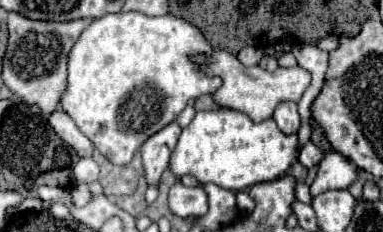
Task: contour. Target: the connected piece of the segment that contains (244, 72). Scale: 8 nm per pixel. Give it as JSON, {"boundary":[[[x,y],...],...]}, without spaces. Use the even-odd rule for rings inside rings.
{"boundary":[[[213,49],[211,55],[193,55],[191,61],[197,63],[199,69],[205,75],[221,77],[223,83],[213,93],[213,101],[219,107],[241,111],[247,117],[251,117],[255,123],[259,123],[263,119],[269,119],[273,115],[277,103],[281,103],[281,101],[299,101],[303,91],[307,89],[307,85],[311,81],[311,75],[305,69],[301,69],[299,65],[297,67],[289,67],[289,69],[279,67],[273,73],[269,73],[269,71],[261,69],[259,65],[253,65],[253,67],[241,65],[235,55],[231,55],[229,51],[223,51],[223,49]]]}

